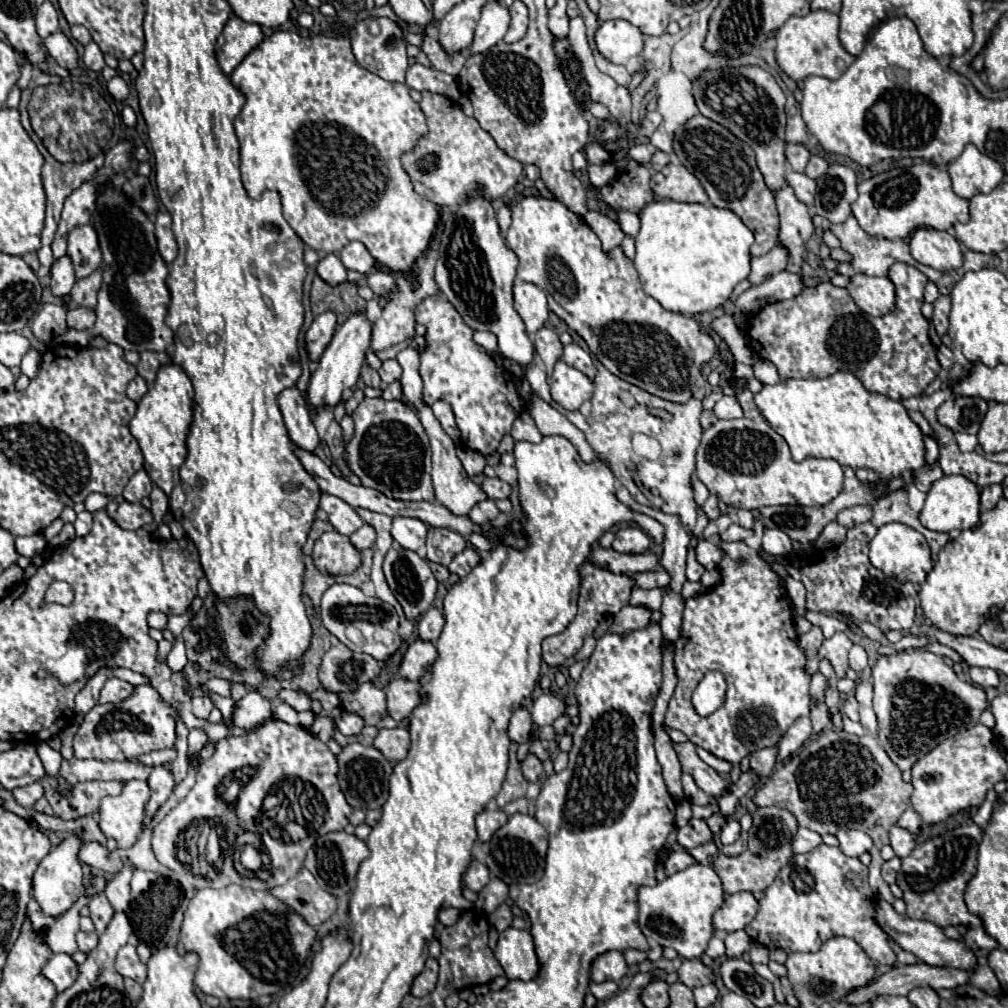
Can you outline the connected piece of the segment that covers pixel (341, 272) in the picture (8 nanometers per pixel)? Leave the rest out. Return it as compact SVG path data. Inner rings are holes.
M337 255L323 257L317 265L317 275L323 281L327 281L327 285L339 285L339 283L347 281L347 269L343 267L343 263L339 261Z

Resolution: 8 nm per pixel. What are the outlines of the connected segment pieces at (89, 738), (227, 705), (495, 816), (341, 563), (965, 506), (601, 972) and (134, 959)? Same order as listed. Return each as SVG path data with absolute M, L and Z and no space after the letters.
M149 685L135 687L127 701L115 705L95 705L73 737L73 753L77 759L125 761L135 759L153 749L167 749L175 743L175 717L169 703Z
M207 691L205 693L211 701L213 701L213 705L223 713L223 719L227 721L229 717L231 717L231 711L233 711L233 699L229 699L229 697L221 697L221 695L217 695L217 693L211 693L211 691Z
M491 809L481 811L477 815L477 819L475 819L479 841L489 841L491 835L505 823L507 823L507 815L501 809L497 809L497 811L491 811Z
M331 531L331 533L323 533L315 541L313 561L321 573L347 575L359 567L361 555L351 545L349 537L337 533L337 531Z
M947 475L941 477L939 481L935 481L927 493L925 499L925 507L919 513L921 525L931 529L931 531L941 531L941 533L949 533L953 529L971 529L977 525L979 521L979 491L977 485L971 483L969 479L965 479L963 475Z
M607 951L601 953L599 957L593 959L589 975L595 983L603 983L603 981L619 981L623 975L627 973L627 963L623 959L621 951Z
M125 945L119 949L115 969L119 975L129 977L129 979L137 981L139 985L143 985L143 981L147 979L147 967L139 961L139 955L133 945Z

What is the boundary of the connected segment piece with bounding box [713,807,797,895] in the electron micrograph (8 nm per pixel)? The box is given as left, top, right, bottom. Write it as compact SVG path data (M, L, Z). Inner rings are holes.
M761 807L753 811L753 827L749 831L749 845L747 851L735 857L727 857L723 853L717 855L713 861L713 869L719 875L723 883L723 891L727 895L739 893L739 891L749 891L755 895L761 895L777 877L779 869L793 857L791 853L791 837L797 831L797 819L779 807Z

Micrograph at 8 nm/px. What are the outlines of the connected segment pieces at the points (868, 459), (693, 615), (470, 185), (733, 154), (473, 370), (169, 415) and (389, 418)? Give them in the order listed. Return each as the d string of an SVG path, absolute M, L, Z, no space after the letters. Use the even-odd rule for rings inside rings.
M837 371L823 379L783 379L775 385L763 385L753 399L765 421L787 441L795 461L803 461L805 457L829 457L843 467L871 469L887 479L901 477L905 471L915 471L925 465L923 433L909 419L905 407L881 393L869 393L853 373Z
M719 541L719 547L725 551L725 557L723 557L723 561L721 561L721 565L719 565L721 575L723 575L721 583L719 583L713 591L707 591L707 593L703 593L703 595L697 595L697 597L693 597L693 599L687 599L687 601L685 601L681 633L689 637L689 643L675 653L675 671L677 671L679 681L677 681L675 693L673 693L671 701L669 701L669 709L667 709L667 715L665 715L665 725L667 725L669 729L683 731L683 733L689 737L691 743L697 743L699 747L707 749L707 751L713 753L715 757L725 759L725 761L729 761L729 763L739 763L745 755L753 753L755 749L761 749L761 747L769 747L769 745L779 743L779 739L785 735L787 727L789 727L795 719L799 719L801 715L809 715L809 683L811 683L811 677L803 671L803 667L805 667L805 655L803 655L803 651L801 651L799 645L797 645L797 635L795 635L795 629L793 629L791 601L789 601L789 597L787 597L787 591L785 591L781 579L769 569L769 565L761 559L761 555L759 555L757 549L751 549L751 547L745 545L745 543L721 543L721 541ZM709 669L717 669L717 671L721 671L721 673L725 675L725 679L727 679L727 697L725 697L725 705L719 707L713 715L709 715L709 717L699 717L699 715L695 713L693 705L691 705L691 693L695 691L695 687L697 687L697 683L699 683L699 675L703 675L703 671L709 671Z
M423 91L421 95L423 99L419 107L427 117L429 131L417 141L415 149L401 157L401 165L411 177L411 183L421 197L427 197L439 207L453 207L461 203L465 197L477 195L477 183L485 185L483 195L491 201L503 197L511 187L515 187L515 183L523 175L523 165L507 153L503 153L503 149L495 145L495 139L479 125L479 121L475 121L475 117L467 117L459 109L459 105L447 99L445 95L437 95L431 91ZM427 153L435 153L439 157L439 163L433 173L423 173L415 167L415 161L425 157Z
M695 115L685 123L681 135L673 143L673 149L679 161L699 179L709 201L715 207L735 211L753 231L753 257L769 253L779 243L779 215L775 207L775 197L773 191L767 189L763 175L759 173L759 167L755 163L755 153L745 141L739 141L739 137L735 137L727 127L703 115Z
M441 293L423 299L415 307L415 321L427 327L425 347L419 353L419 373L425 383L423 401L427 401L427 405L433 405L439 399L447 401L455 413L461 443L481 455L495 453L501 439L511 431L515 417L519 417L527 405L519 395L517 379L499 367L495 359L473 341L473 329Z
M175 361L165 363L157 371L157 379L151 389L141 397L137 403L137 413L129 423L131 435L139 441L139 447L145 457L145 471L149 473L151 481L159 485L167 495L179 483L179 467L187 457L185 437L189 431L189 423L193 419L191 411L193 401L193 385L181 365Z
M365 397L353 411L355 431L345 445L347 467L361 479L361 485L401 501L435 501L431 485L431 447L415 411L403 401Z

